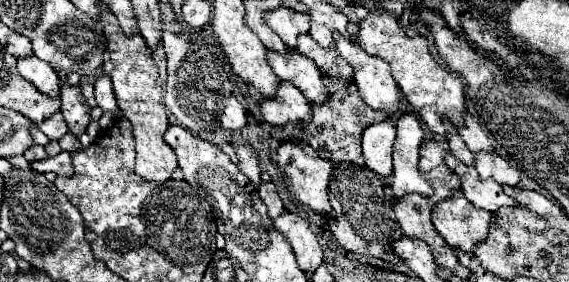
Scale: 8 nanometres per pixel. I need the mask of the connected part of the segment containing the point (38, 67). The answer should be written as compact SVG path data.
M31 55L31 57L19 59L17 69L19 69L19 75L27 79L43 95L49 95L49 97L59 95L59 75L49 63L43 63L35 55Z

